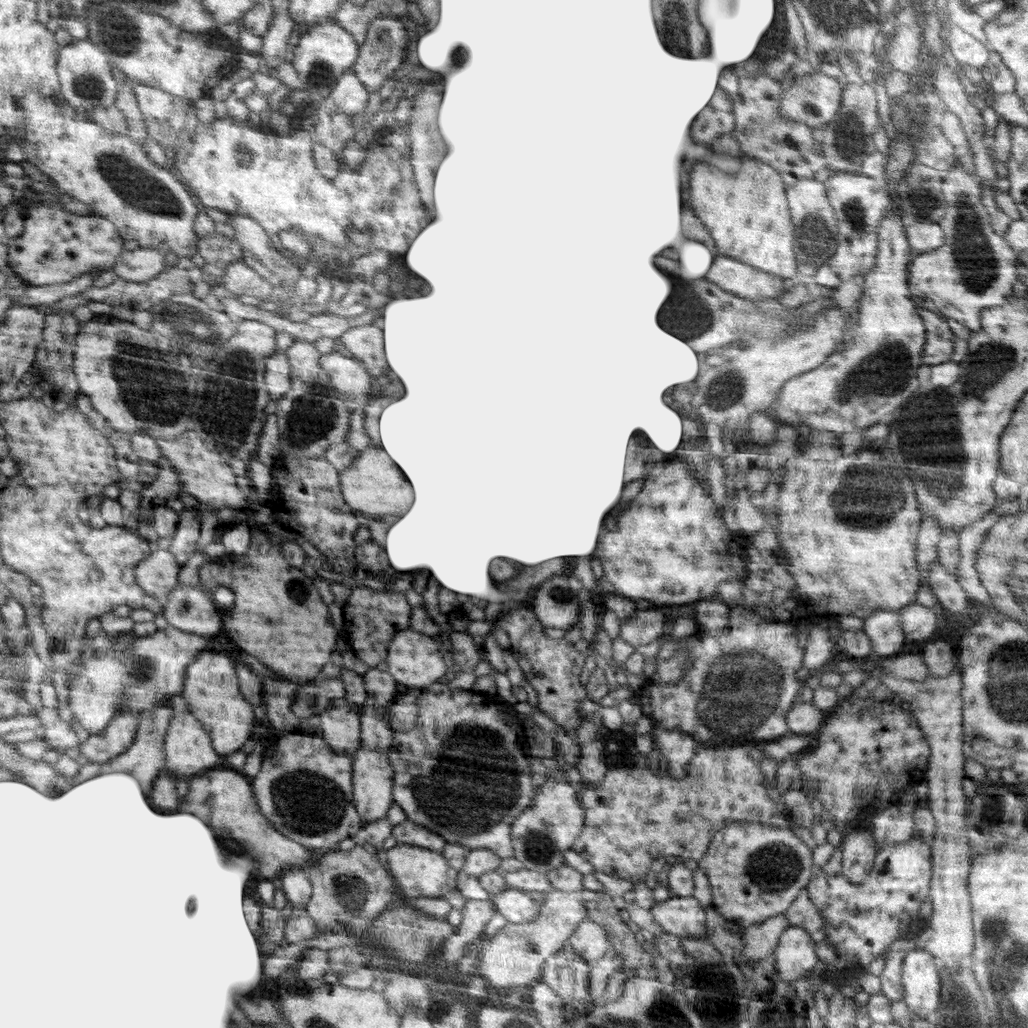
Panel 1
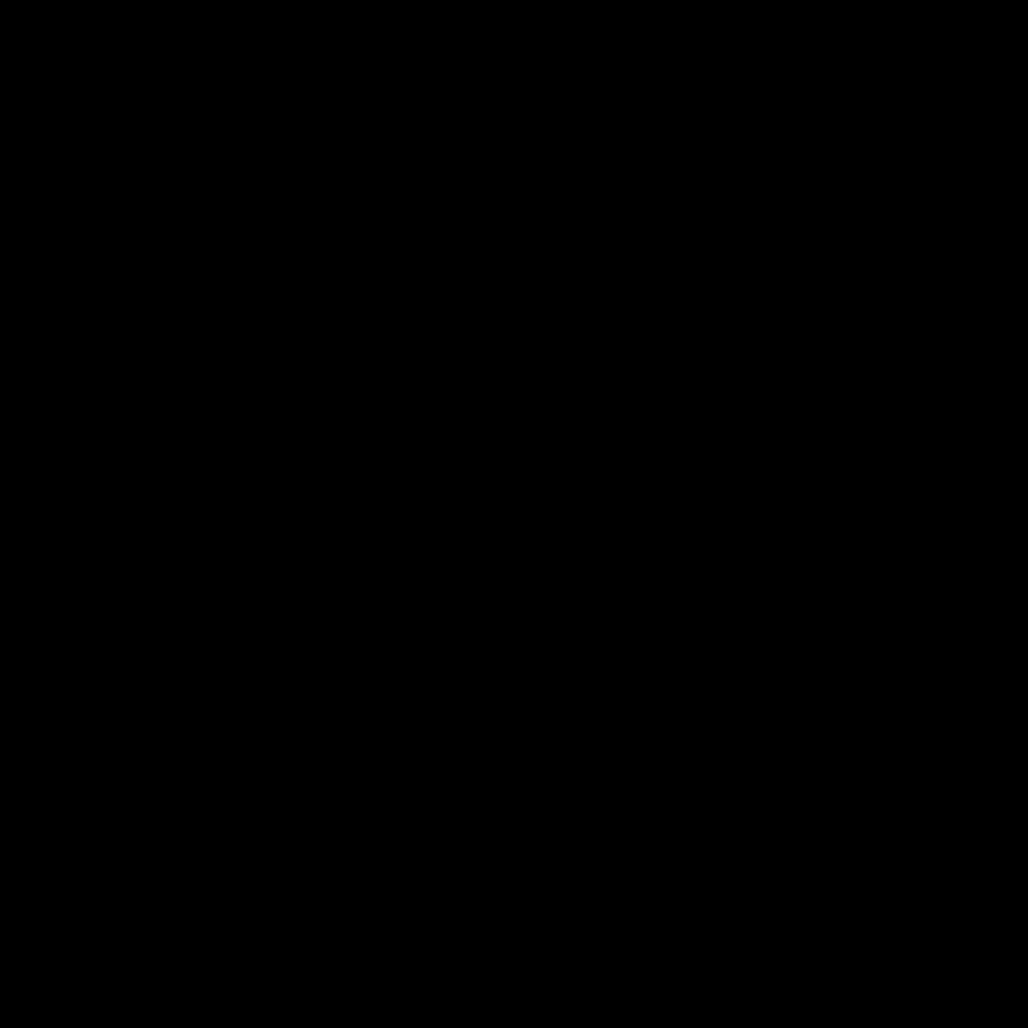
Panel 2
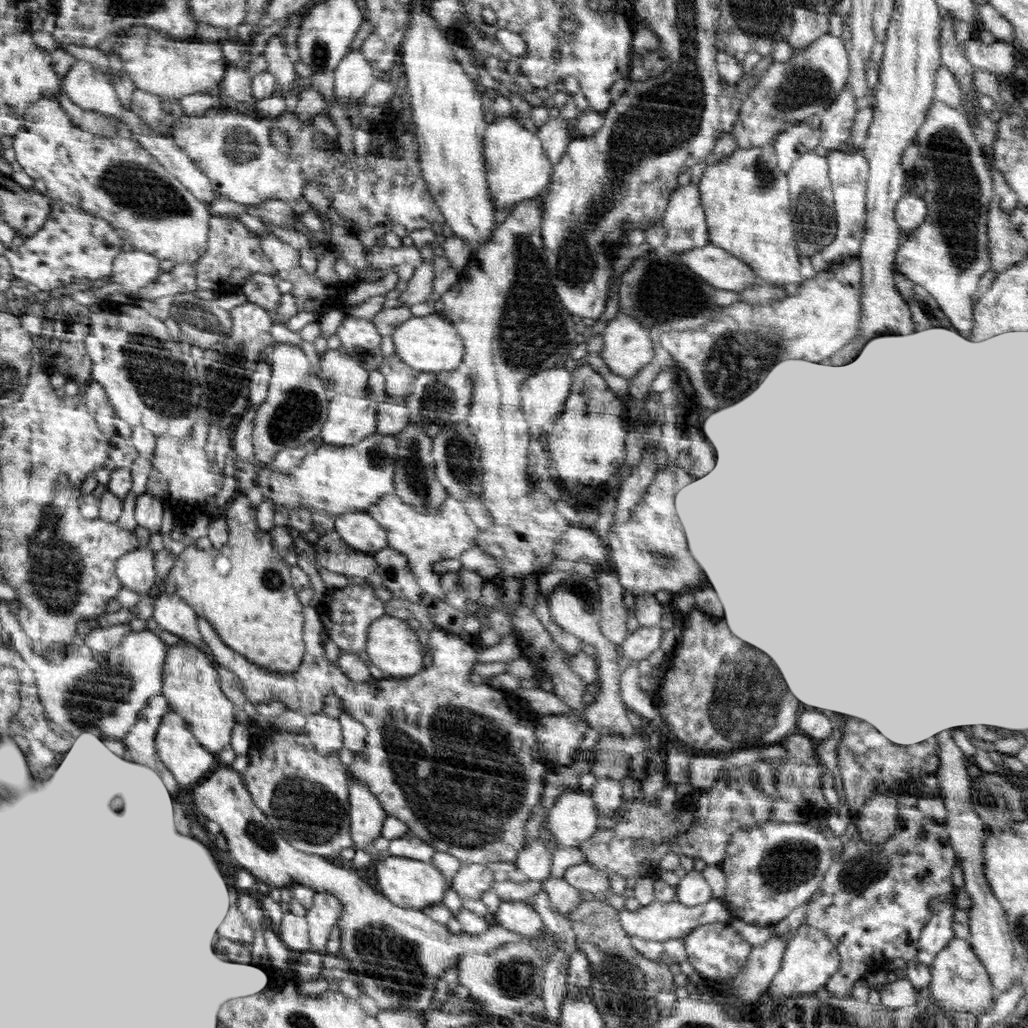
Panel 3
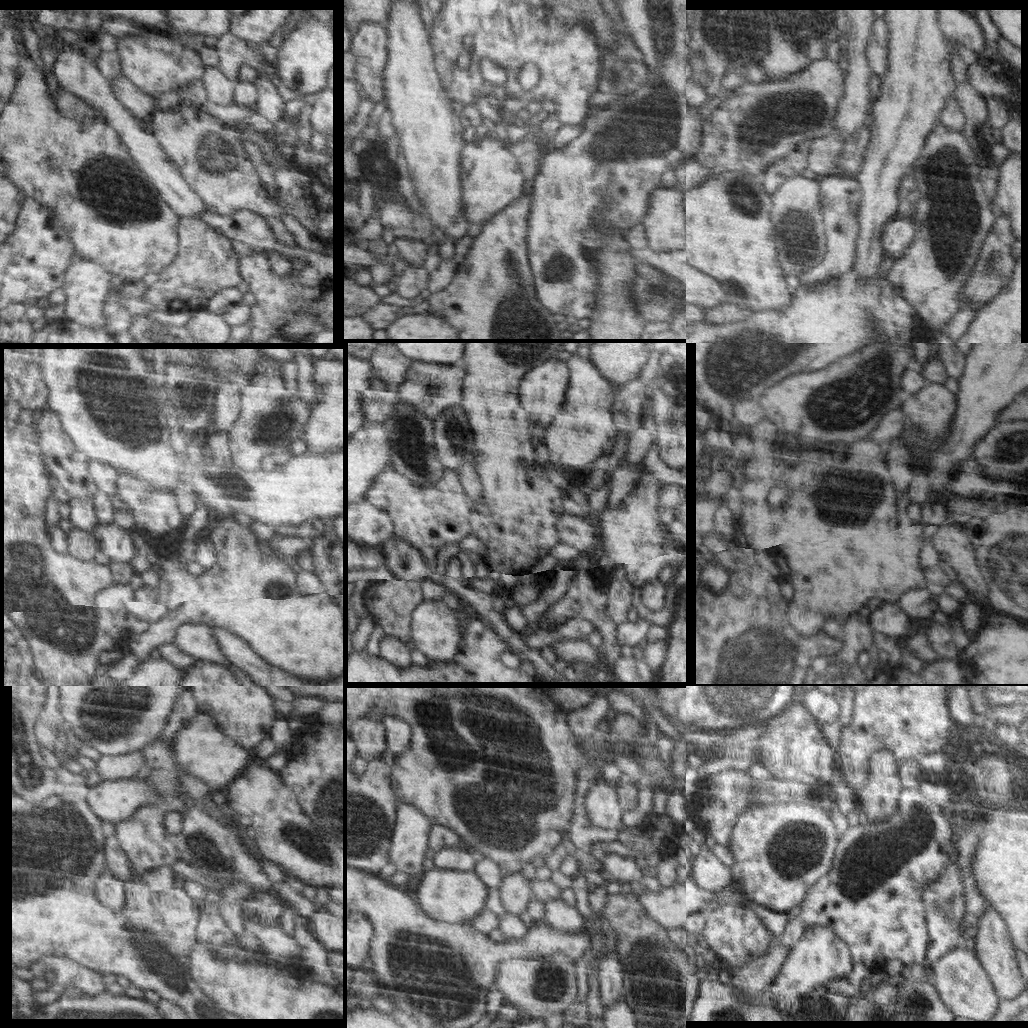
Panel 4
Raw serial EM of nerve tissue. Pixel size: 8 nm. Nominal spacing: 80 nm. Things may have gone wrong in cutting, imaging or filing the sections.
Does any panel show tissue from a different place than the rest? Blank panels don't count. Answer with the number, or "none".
none

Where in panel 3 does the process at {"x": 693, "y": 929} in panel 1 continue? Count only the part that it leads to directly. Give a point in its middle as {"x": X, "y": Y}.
{"x": 660, "y": 921}

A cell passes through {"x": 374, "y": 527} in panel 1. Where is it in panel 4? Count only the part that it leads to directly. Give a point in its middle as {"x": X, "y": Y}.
{"x": 362, "y": 522}

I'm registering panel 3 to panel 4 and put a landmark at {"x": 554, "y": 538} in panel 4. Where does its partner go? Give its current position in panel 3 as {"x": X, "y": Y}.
{"x": 566, "y": 553}

